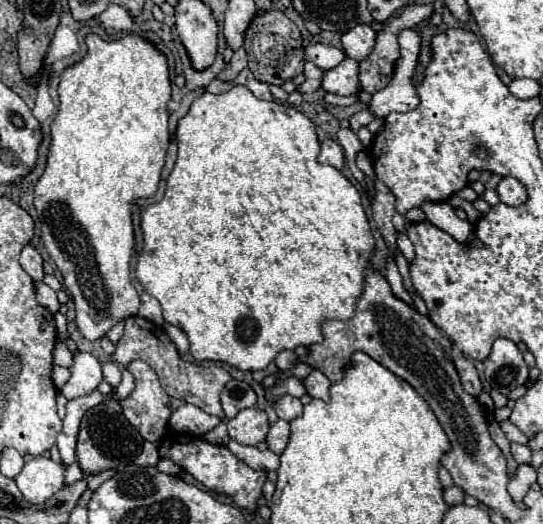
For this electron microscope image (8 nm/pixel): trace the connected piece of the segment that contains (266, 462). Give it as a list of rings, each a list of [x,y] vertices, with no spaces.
[[[233,440],[227,444],[227,448],[239,460],[243,460],[247,466],[251,466],[253,470],[265,470],[265,472],[269,472],[269,470],[277,470],[279,468],[279,456],[275,452],[271,452],[271,450],[261,452],[255,446],[241,446],[241,444],[233,442]]]

